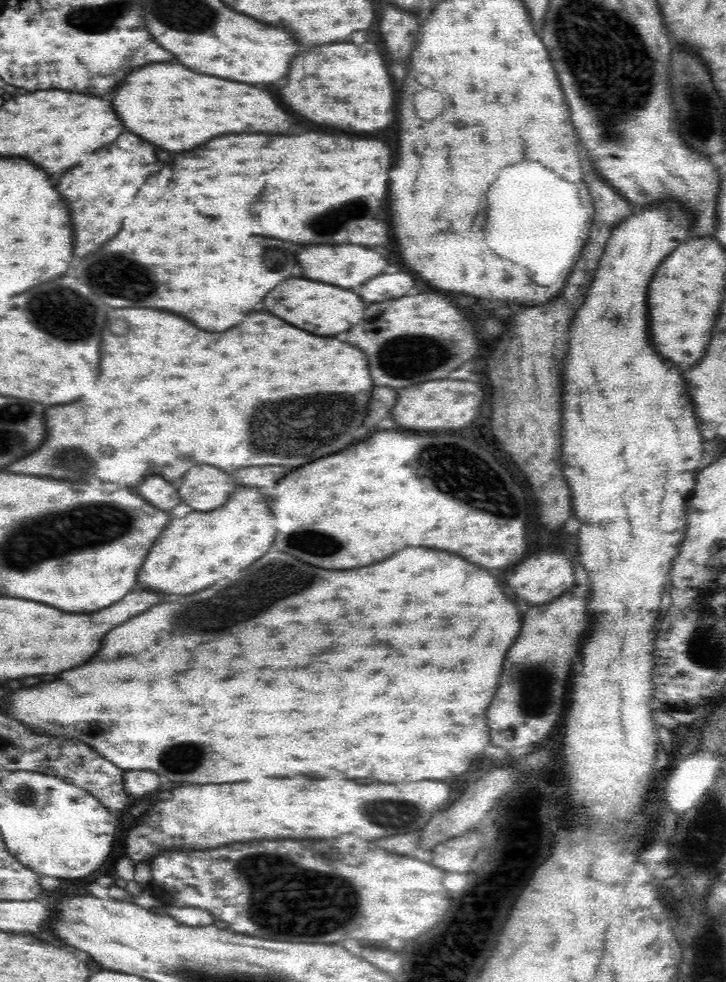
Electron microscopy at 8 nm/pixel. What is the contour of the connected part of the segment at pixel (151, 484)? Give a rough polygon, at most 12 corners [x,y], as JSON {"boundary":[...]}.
{"boundary":[[144,477],[134,490],[162,511],[182,502],[175,484]]}

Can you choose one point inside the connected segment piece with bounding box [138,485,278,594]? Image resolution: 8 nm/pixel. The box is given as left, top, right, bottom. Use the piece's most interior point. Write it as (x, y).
(195, 551)

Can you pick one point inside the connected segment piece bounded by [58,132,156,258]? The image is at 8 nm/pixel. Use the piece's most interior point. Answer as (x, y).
(96, 190)

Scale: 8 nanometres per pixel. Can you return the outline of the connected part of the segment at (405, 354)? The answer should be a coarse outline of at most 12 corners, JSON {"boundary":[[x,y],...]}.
{"boundary":[[442,292],[374,302],[338,340],[374,386],[448,378],[478,352]]}

